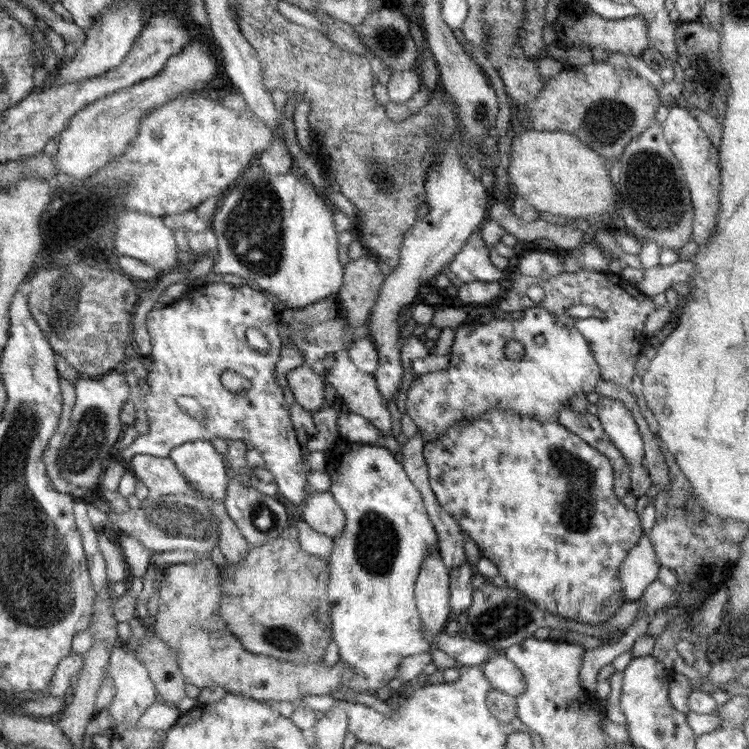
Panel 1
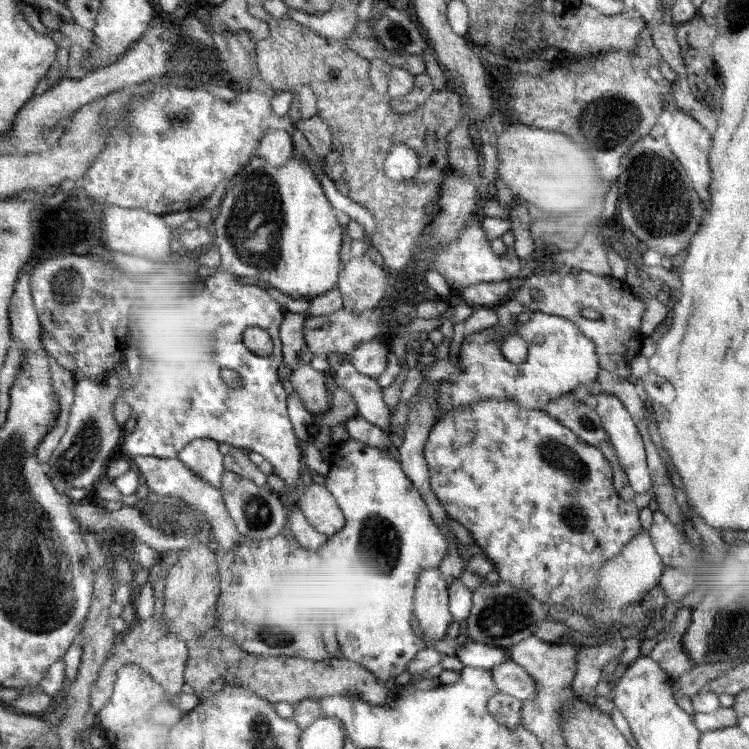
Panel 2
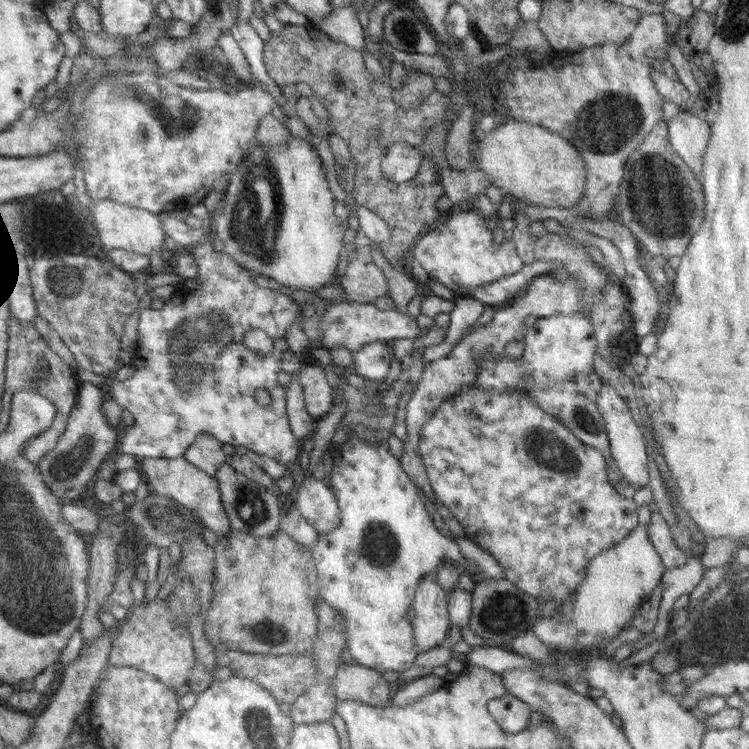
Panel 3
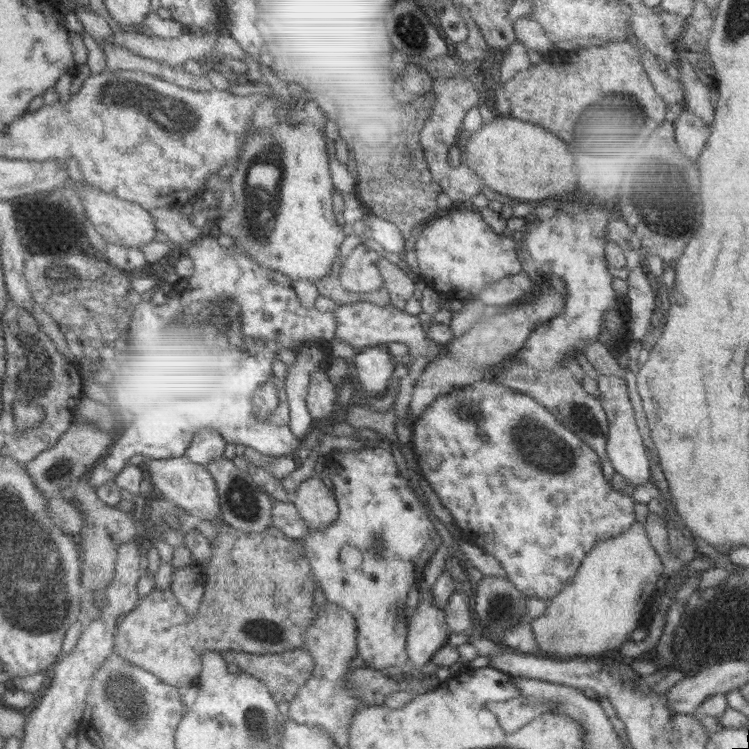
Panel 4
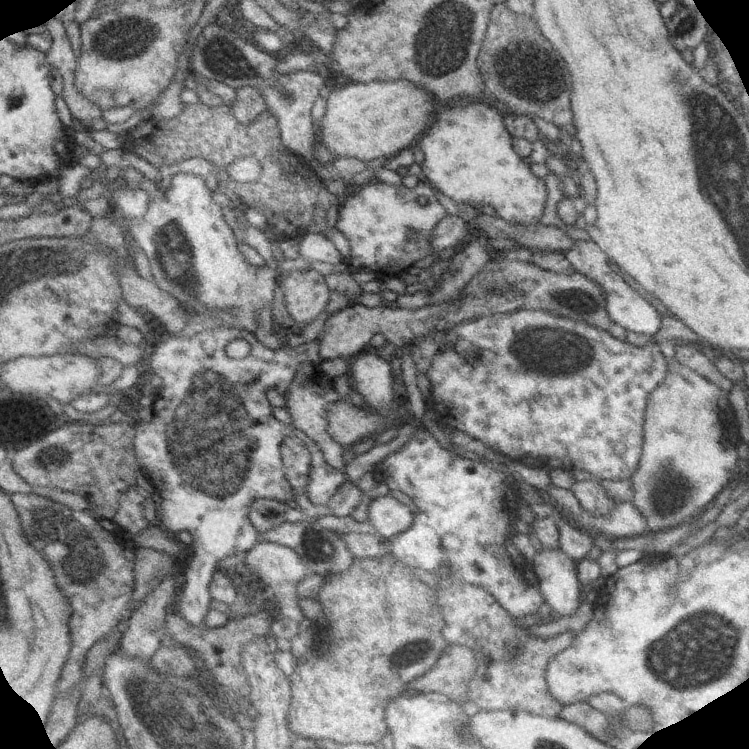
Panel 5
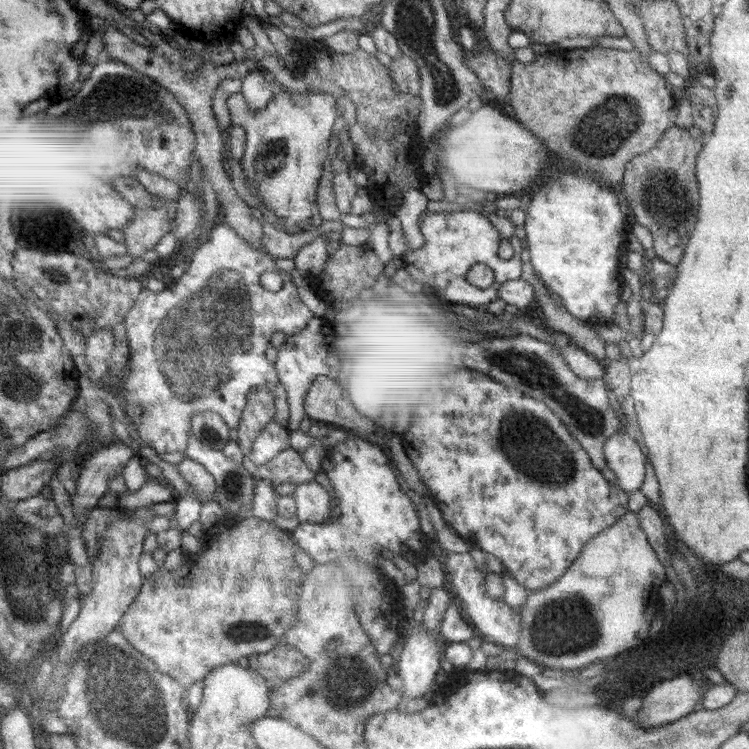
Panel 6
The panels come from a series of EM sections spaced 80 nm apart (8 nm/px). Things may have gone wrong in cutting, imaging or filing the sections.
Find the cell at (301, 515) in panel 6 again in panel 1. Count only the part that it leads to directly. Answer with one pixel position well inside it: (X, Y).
(321, 511)

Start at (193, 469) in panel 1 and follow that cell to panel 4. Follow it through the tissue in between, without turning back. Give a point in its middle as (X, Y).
(208, 444)

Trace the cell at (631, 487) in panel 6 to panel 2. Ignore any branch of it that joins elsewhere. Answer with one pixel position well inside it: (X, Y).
(626, 440)

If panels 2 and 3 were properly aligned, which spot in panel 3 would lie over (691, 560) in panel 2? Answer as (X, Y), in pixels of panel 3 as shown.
(691, 560)

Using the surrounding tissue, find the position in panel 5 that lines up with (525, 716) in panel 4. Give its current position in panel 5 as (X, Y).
(682, 586)

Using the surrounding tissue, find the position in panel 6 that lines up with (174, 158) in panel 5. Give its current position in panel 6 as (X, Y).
(317, 85)

